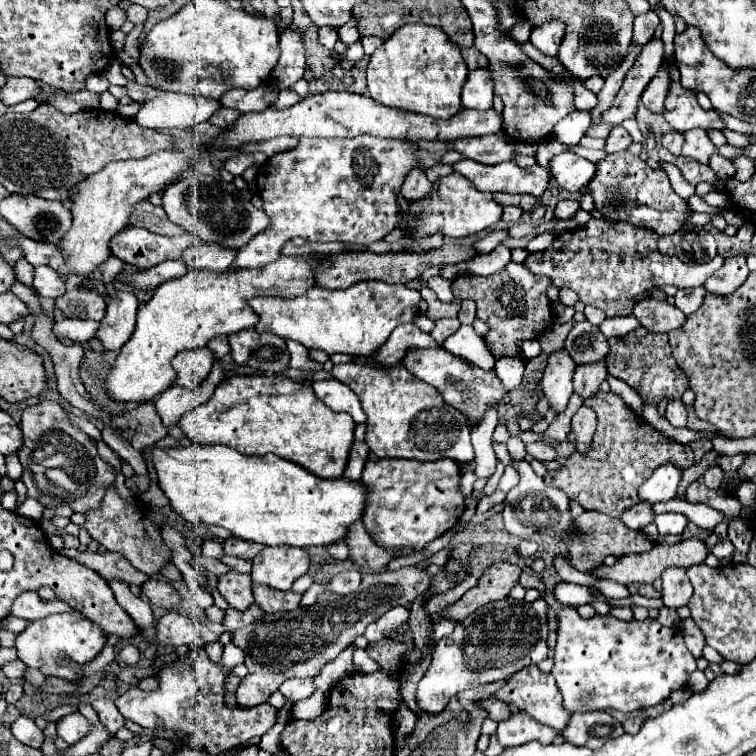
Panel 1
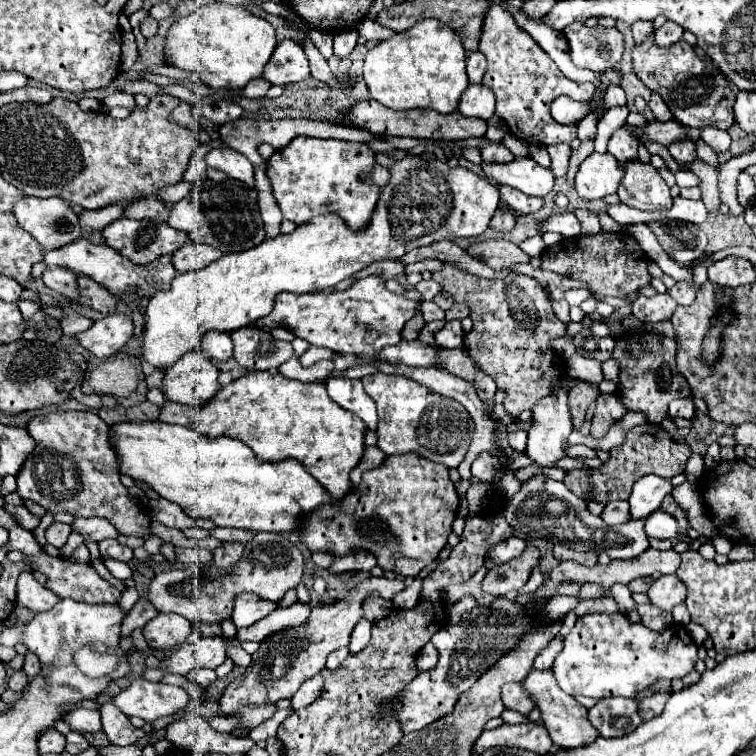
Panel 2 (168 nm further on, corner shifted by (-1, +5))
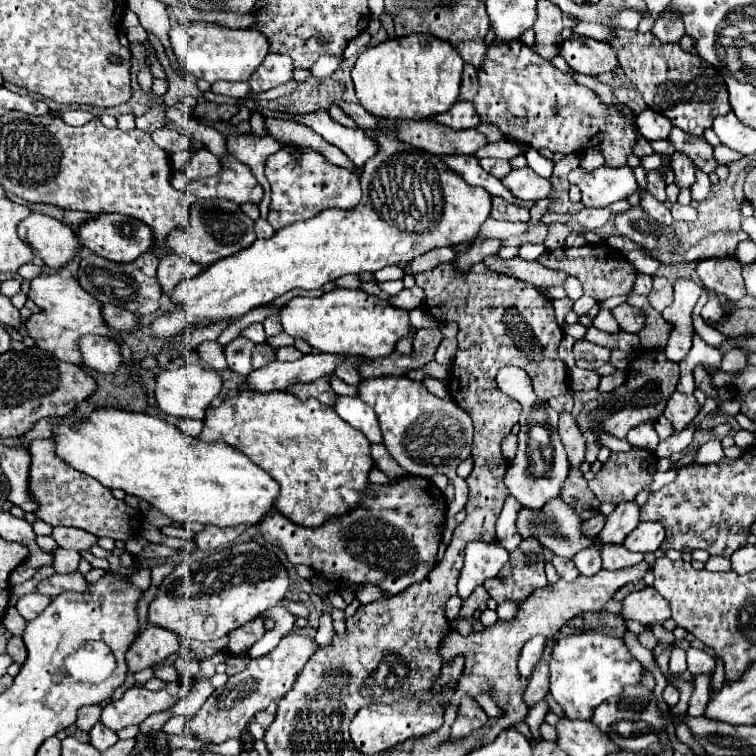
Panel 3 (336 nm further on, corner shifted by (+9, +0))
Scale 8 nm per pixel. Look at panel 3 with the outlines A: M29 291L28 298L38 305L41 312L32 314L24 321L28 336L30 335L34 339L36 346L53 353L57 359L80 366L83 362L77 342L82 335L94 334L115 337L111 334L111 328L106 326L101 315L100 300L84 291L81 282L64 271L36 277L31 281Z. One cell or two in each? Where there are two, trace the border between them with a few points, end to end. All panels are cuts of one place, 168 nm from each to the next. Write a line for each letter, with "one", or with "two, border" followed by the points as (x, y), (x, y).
A: one

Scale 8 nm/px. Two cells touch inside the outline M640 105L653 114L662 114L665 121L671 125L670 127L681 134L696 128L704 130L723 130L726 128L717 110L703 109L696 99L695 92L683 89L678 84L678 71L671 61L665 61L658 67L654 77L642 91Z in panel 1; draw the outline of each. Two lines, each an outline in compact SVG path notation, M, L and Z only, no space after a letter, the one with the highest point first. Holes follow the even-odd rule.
M665 61L658 67L658 71L649 81L645 90L642 91L640 97L640 105L643 109L656 114L662 114L664 111L664 102L669 88L671 86L672 77L670 74L671 61Z
M672 64L670 74L672 82L669 94L665 98L662 115L674 131L685 134L696 128L704 130L726 128L717 110L703 109L696 99L695 92L683 89L678 84L678 71Z

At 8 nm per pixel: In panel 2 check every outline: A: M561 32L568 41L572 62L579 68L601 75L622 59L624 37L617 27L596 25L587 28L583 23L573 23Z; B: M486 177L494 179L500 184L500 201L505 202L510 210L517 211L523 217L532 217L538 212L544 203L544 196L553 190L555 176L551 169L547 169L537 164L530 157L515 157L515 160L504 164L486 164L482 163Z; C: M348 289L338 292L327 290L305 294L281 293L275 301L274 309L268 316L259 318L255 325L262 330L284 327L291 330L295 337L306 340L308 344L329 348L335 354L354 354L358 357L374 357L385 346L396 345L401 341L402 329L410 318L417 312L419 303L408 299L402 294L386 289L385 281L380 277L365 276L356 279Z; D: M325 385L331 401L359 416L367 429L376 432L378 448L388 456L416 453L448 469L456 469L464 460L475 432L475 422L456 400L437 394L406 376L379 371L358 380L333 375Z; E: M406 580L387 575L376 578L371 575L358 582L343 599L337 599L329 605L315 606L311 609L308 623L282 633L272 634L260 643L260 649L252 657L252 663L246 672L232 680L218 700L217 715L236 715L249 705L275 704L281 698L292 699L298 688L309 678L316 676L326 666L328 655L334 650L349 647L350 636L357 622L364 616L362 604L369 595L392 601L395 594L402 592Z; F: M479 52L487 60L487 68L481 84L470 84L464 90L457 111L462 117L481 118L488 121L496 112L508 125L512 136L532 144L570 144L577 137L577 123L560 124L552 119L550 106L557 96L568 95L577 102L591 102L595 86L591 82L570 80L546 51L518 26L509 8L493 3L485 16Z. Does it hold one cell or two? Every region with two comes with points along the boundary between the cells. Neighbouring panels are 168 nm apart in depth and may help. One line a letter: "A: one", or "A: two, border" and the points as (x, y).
A: one
B: two, border (500, 185), (505, 184), (528, 195), (538, 196), (542, 199)
C: one
D: two, border (362, 379), (363, 390), (376, 406), (378, 423), (375, 430)
E: one
F: two, border (481, 83), (493, 94), (495, 111)

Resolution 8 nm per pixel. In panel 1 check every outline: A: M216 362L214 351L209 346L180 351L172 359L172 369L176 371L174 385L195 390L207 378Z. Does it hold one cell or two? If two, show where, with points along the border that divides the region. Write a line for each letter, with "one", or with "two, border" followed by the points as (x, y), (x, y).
A: one

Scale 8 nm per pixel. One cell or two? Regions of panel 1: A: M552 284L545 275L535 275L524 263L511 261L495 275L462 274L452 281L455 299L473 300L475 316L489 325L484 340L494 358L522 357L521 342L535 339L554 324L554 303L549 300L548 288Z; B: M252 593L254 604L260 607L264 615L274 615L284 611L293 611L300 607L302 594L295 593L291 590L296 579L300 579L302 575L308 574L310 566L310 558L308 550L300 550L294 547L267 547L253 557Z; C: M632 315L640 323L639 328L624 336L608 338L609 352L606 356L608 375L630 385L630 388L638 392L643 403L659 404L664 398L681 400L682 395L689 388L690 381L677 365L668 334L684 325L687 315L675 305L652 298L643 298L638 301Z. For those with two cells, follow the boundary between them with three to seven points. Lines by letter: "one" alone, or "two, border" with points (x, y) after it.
A: one
B: two, border (252, 582), (260, 582), (281, 590), (290, 590)
C: two, border (640, 326), (642, 325), (652, 332), (665, 332), (667, 334)

